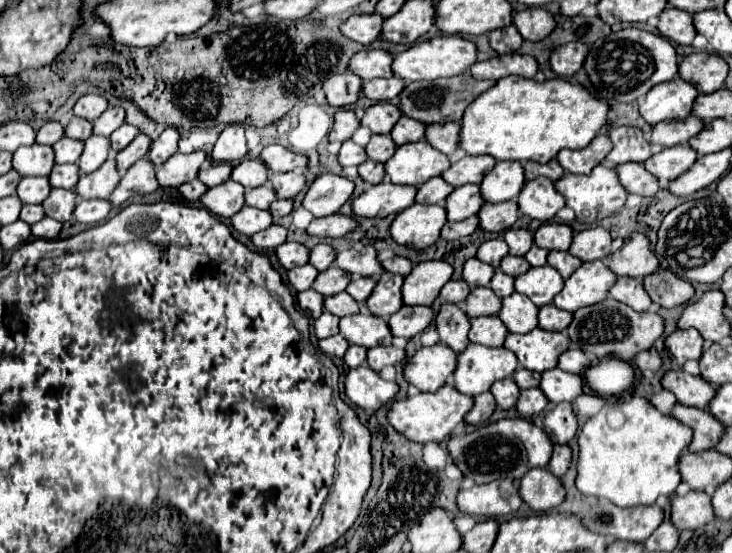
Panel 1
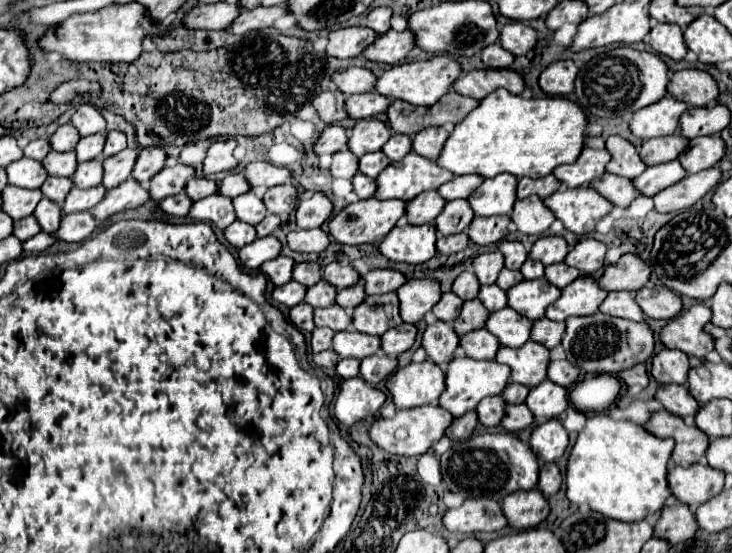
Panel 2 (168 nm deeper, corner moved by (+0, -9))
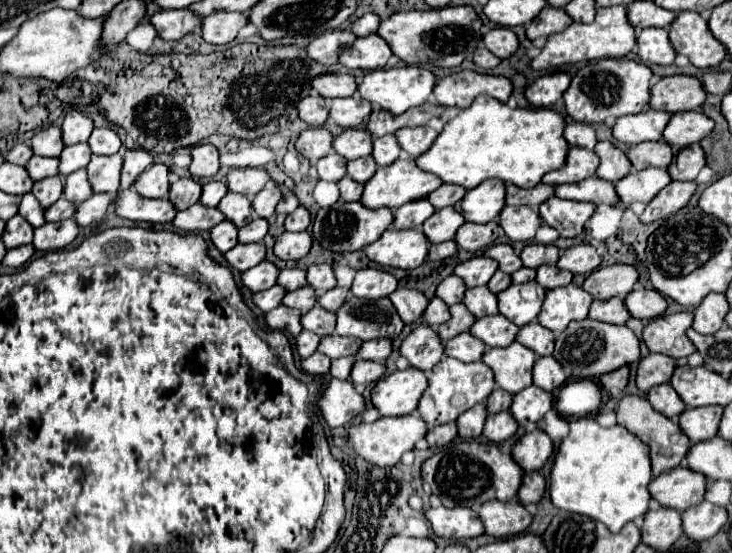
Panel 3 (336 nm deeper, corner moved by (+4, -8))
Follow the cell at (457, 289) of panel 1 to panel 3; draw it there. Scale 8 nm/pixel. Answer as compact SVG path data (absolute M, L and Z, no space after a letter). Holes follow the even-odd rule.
M434 297L434 299L430 301L430 305L426 307L422 319L424 319L424 323L428 323L430 327L438 327L438 325L442 325L444 321L448 321L448 317L450 317L450 311L448 311L448 309L450 309L450 307L444 305L444 301L440 301L438 297Z

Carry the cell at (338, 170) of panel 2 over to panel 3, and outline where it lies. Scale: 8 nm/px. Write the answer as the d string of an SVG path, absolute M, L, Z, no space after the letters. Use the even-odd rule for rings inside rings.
M332 151L324 159L318 161L316 169L318 169L320 179L324 179L324 181L340 181L346 175L346 161L336 151Z

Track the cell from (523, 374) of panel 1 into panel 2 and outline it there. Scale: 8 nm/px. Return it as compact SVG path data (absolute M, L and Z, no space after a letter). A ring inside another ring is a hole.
M508 384L502 392L502 398L506 404L522 404L524 398L528 396L528 388L526 386L520 386L520 384Z

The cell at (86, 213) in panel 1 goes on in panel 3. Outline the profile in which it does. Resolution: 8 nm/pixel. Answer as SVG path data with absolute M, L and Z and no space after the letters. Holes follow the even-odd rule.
M74 219L60 223L46 223L34 231L34 247L38 251L56 251L70 245L80 233L80 227Z

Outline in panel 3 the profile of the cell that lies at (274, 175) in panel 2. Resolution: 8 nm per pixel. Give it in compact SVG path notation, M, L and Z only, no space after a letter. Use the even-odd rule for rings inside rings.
M234 169L226 177L228 191L242 193L248 199L252 199L268 181L270 175L264 169Z

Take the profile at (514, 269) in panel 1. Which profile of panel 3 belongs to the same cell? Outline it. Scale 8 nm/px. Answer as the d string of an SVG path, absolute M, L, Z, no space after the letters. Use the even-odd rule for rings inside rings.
M496 271L496 273L492 275L492 279L488 281L488 289L490 289L492 293L500 293L500 291L508 289L510 285L512 285L512 279L510 279L510 275L506 275L506 273L500 273L500 271Z

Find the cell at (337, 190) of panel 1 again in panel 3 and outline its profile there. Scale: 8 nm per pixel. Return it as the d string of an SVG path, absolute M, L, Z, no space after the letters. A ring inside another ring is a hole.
M300 205L296 211L292 211L292 213L286 217L284 227L286 227L286 231L306 231L308 225L310 225L310 221L312 221L310 211Z

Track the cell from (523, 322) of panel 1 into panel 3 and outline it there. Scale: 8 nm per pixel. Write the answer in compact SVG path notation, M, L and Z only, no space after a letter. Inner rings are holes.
M486 315L476 319L472 325L470 333L486 343L486 347L508 347L514 339L516 333L520 331L518 325L512 325L504 315Z

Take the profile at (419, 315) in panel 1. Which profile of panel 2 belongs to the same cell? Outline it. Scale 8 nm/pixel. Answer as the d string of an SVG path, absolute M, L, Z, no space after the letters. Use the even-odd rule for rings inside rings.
M400 324L382 334L382 350L396 358L398 354L406 352L416 340L416 326L414 324Z

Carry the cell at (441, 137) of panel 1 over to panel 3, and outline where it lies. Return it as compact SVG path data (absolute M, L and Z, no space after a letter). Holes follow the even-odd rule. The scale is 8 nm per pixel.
M424 125L424 127L404 127L404 129L396 131L396 139L398 139L400 147L414 159L424 155L432 147L436 137L438 137L438 131L434 131L428 125Z

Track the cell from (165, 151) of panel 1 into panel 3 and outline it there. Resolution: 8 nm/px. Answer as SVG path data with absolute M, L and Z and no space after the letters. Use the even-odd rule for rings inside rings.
M132 149L124 153L124 167L122 167L122 187L130 189L136 183L136 177L144 173L154 163L152 155L142 149Z

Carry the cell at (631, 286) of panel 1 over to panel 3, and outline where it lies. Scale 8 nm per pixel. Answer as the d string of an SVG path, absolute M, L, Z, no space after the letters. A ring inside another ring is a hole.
M614 297L614 299L606 299L606 301L596 299L590 307L588 317L598 319L598 321L606 321L606 323L614 323L614 325L624 325L630 319L630 313L624 305L624 299Z

